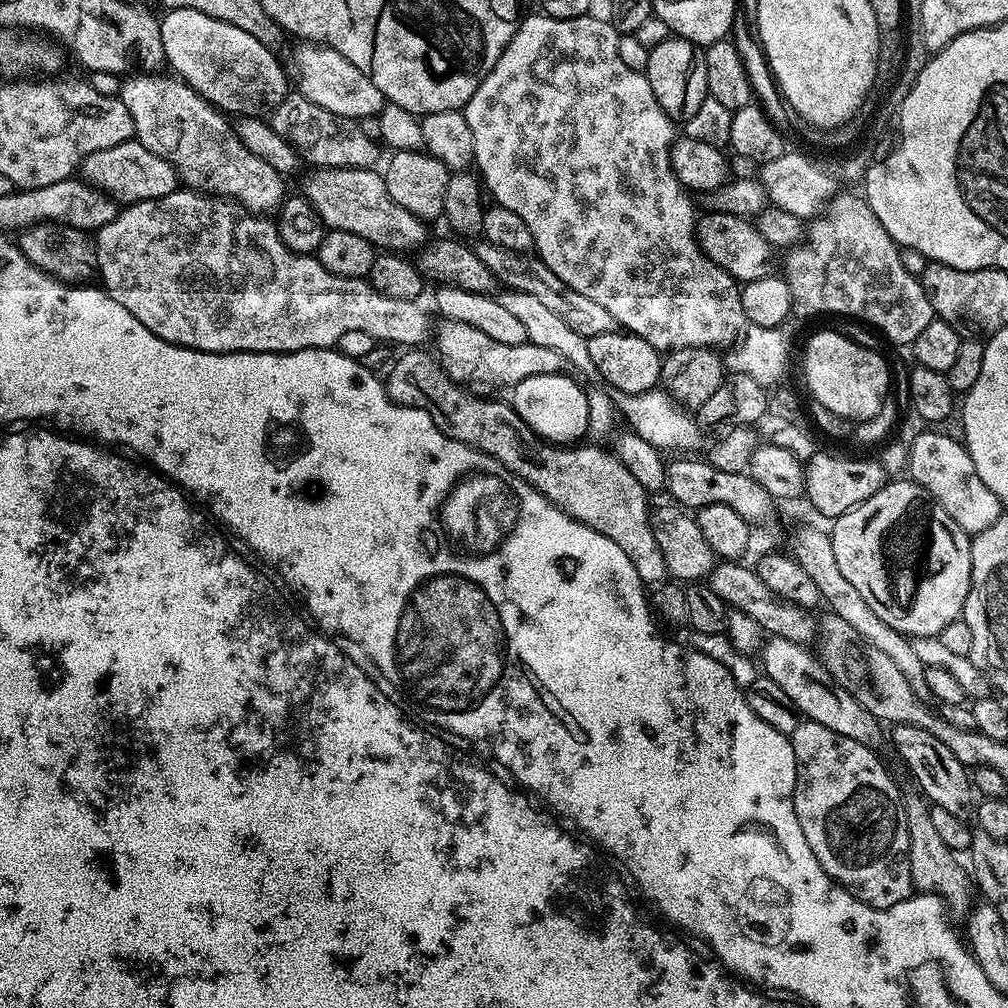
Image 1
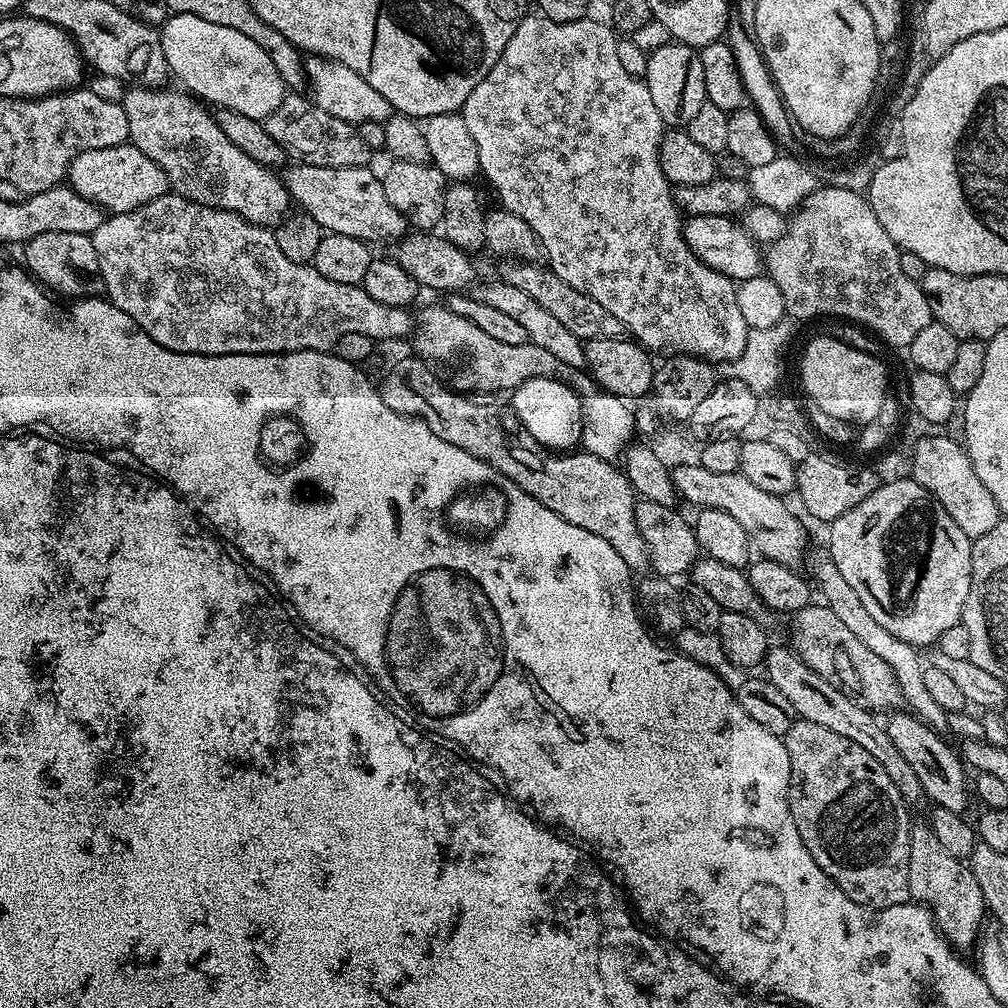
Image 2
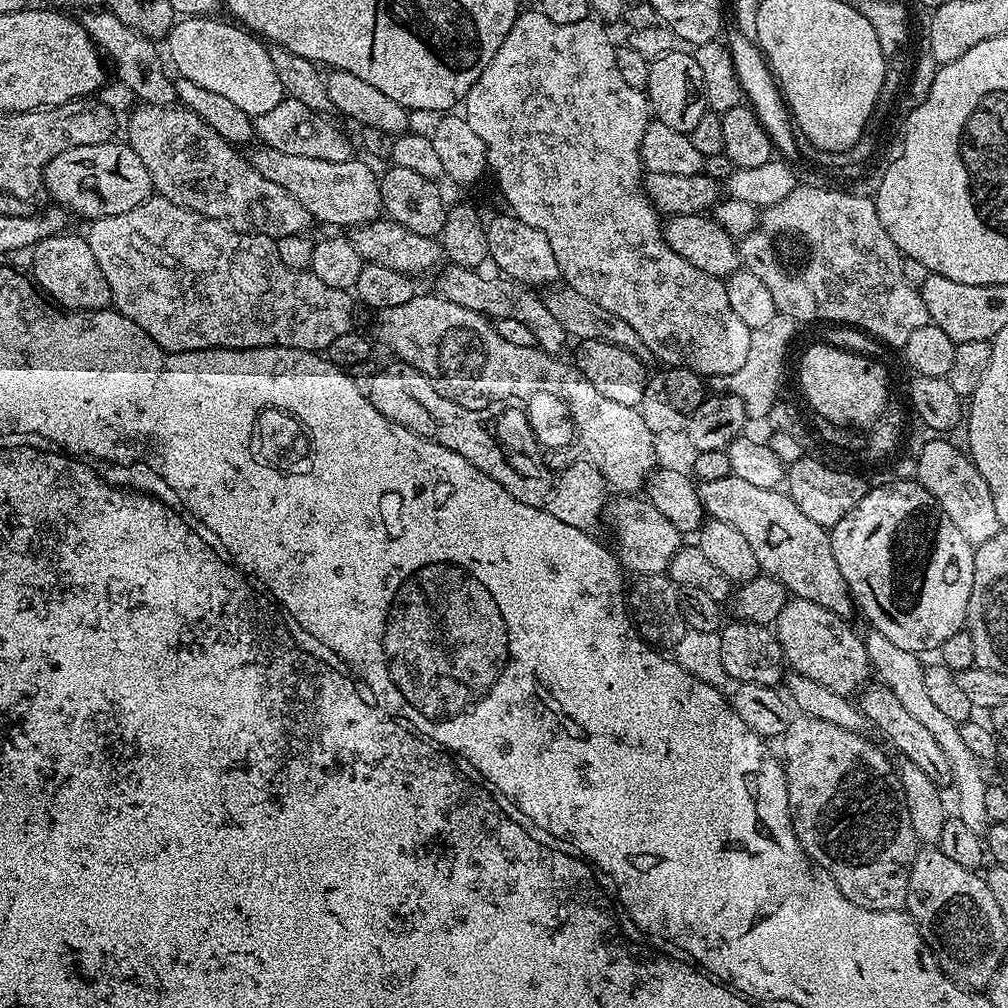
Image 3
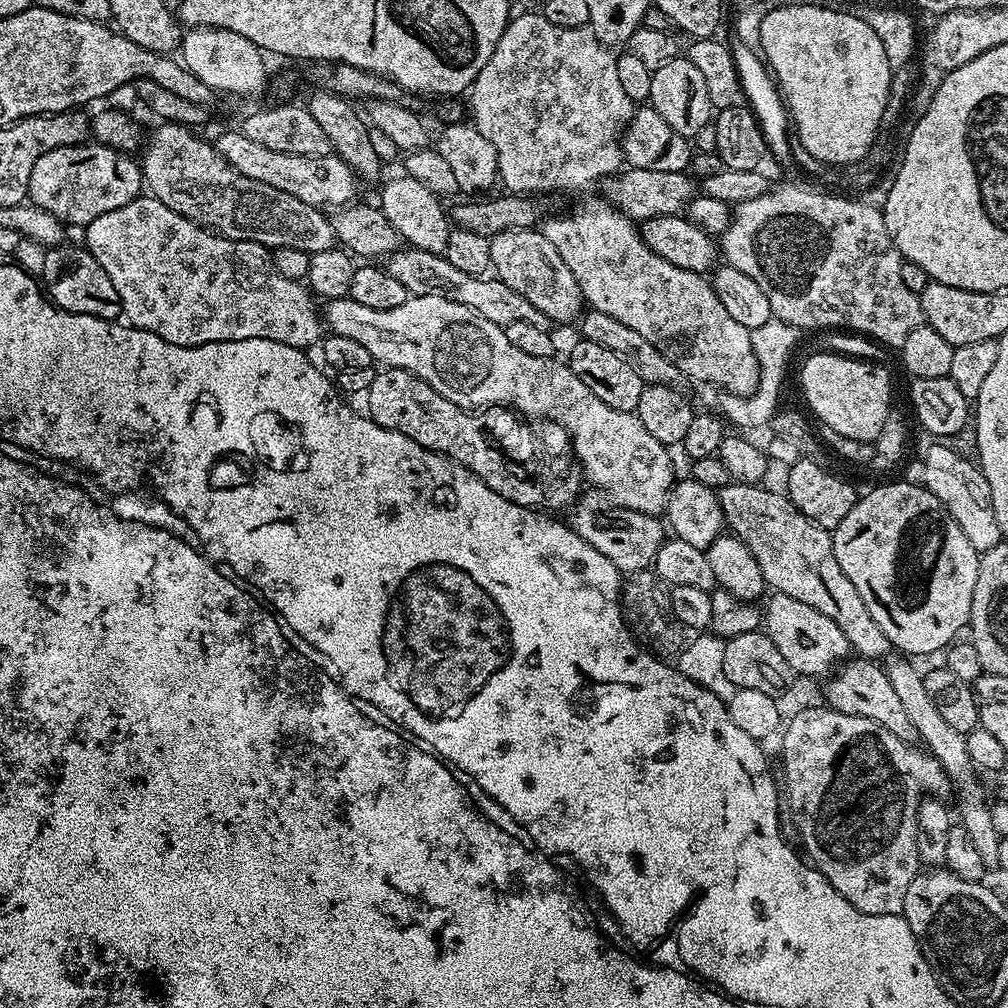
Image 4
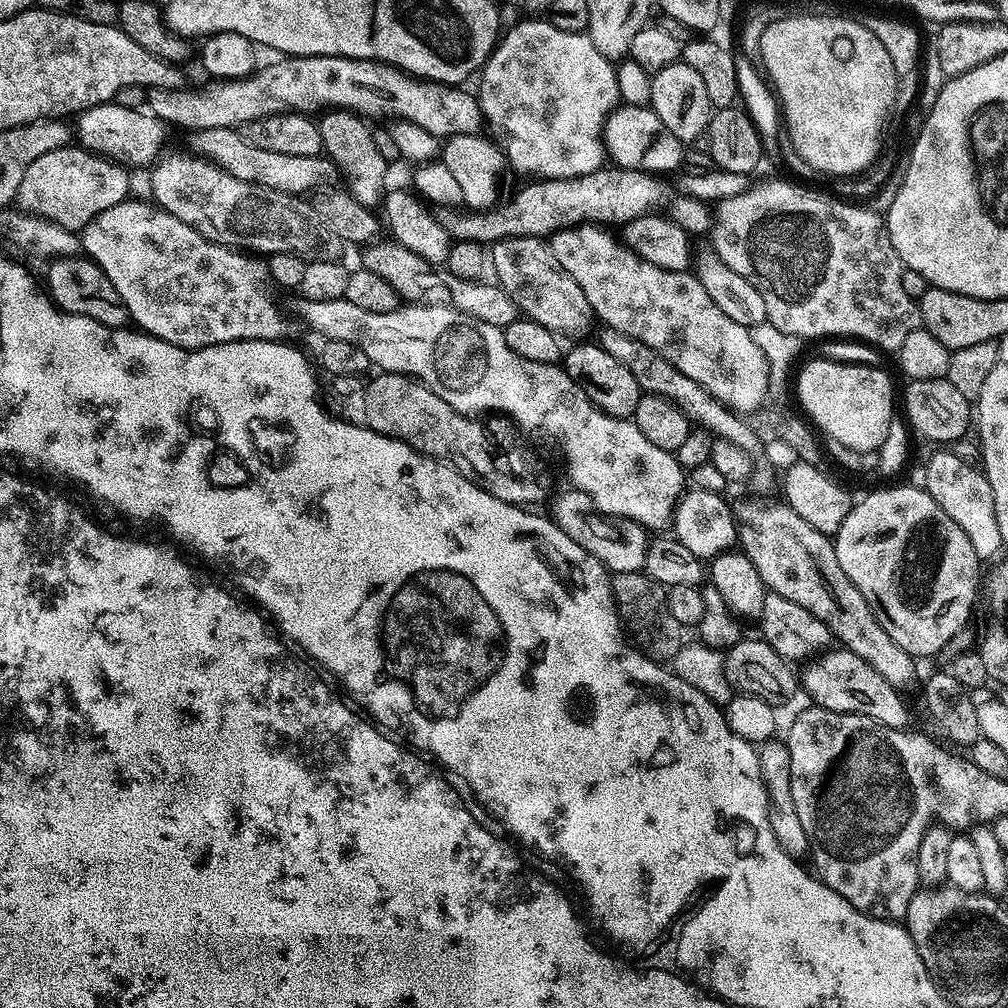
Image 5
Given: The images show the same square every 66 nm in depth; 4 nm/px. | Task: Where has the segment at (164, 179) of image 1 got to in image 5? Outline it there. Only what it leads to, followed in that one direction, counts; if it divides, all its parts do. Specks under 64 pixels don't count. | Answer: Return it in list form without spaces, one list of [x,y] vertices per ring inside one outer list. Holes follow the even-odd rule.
[[[82,147],[55,148],[26,166],[15,203],[23,211],[41,216],[57,228],[79,233],[94,217],[102,214],[102,210],[110,210],[110,206],[118,206],[129,199],[127,175],[124,165],[95,156]]]

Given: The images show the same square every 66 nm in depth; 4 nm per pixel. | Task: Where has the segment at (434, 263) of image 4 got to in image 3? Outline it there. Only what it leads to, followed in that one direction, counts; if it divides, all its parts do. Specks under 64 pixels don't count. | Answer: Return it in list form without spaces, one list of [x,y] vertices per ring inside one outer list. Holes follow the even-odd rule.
[[[448,264],[444,269],[445,272],[440,276],[441,282],[444,283],[442,294],[450,302],[466,306],[466,310],[474,310],[493,322],[502,318],[514,318],[514,322],[523,322],[530,329],[530,334],[534,334],[537,345],[544,352],[560,354],[564,343],[569,343],[570,337],[565,332],[562,322],[558,322],[558,318],[554,318],[554,314],[546,310],[543,299],[528,285],[509,280],[500,274],[483,276],[483,271],[463,268],[457,264]]]

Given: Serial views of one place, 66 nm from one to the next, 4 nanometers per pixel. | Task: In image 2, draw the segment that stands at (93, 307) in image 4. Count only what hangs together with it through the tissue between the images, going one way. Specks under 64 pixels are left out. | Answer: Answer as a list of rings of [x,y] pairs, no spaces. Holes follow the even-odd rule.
[[[65,232],[38,234],[38,238],[30,238],[27,244],[23,245],[22,252],[23,267],[45,289],[53,293],[61,292],[62,295],[68,296],[64,298],[96,298],[104,292],[104,279],[100,273],[98,254],[94,250],[91,236]]]

